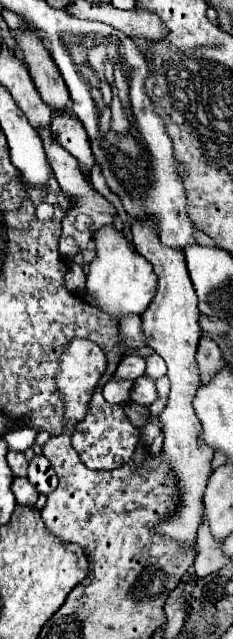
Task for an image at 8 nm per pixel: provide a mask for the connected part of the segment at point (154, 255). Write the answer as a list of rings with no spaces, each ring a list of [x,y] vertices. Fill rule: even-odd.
[[[133,221],[131,225],[133,243],[137,251],[153,265],[155,275],[159,277],[157,293],[143,313],[143,331],[149,339],[149,347],[153,347],[167,363],[167,377],[171,381],[171,393],[167,407],[159,415],[159,423],[163,429],[163,463],[175,477],[175,485],[179,487],[179,505],[175,511],[165,517],[161,523],[157,523],[153,529],[159,535],[169,537],[183,549],[195,547],[197,529],[201,525],[203,517],[203,487],[207,485],[207,479],[211,475],[211,459],[213,451],[203,443],[201,437],[201,423],[193,409],[193,397],[199,389],[199,371],[197,371],[197,345],[201,337],[199,327],[199,309],[197,309],[197,295],[193,289],[193,283],[187,273],[185,257],[181,251],[171,251],[171,247],[163,247],[159,239],[155,239],[155,227],[151,223],[139,223]]]

